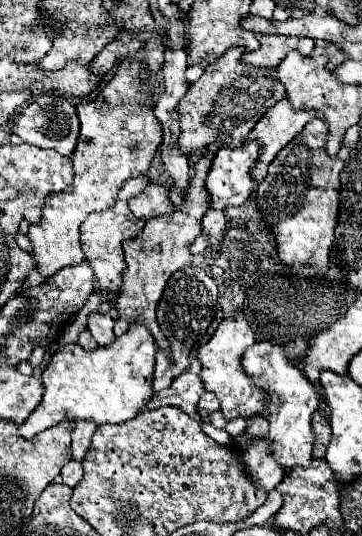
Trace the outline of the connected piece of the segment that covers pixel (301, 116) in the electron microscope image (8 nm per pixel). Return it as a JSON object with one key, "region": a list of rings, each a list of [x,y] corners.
{"region":[[[288,99],[278,101],[278,105],[274,105],[274,109],[270,109],[266,117],[258,121],[258,125],[250,131],[250,137],[246,137],[244,141],[244,143],[250,143],[250,141],[260,143],[258,161],[256,161],[258,165],[250,171],[250,177],[254,181],[262,181],[276,153],[284,145],[288,145],[302,131],[302,127],[314,117],[316,117],[314,111],[298,111],[290,105]]]}

